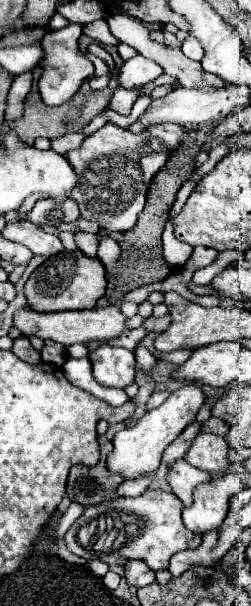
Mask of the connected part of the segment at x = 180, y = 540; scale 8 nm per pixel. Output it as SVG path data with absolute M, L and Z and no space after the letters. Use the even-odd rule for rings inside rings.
M146 490L144 494L136 496L136 498L114 498L114 500L104 500L96 506L88 506L86 512L72 524L72 528L66 532L64 540L66 546L72 554L82 556L86 560L102 560L108 566L120 564L124 566L128 560L142 560L148 564L150 570L158 572L158 570L166 570L170 558L186 548L198 548L202 536L198 532L190 532L186 530L184 522L182 522L182 504L180 500L172 494L172 492L162 492L162 490ZM124 514L130 516L140 516L144 520L142 530L136 532L136 528L126 528L124 526ZM94 520L94 534L90 532L88 538L88 546L86 542L82 544L80 534L82 530L90 530Z

